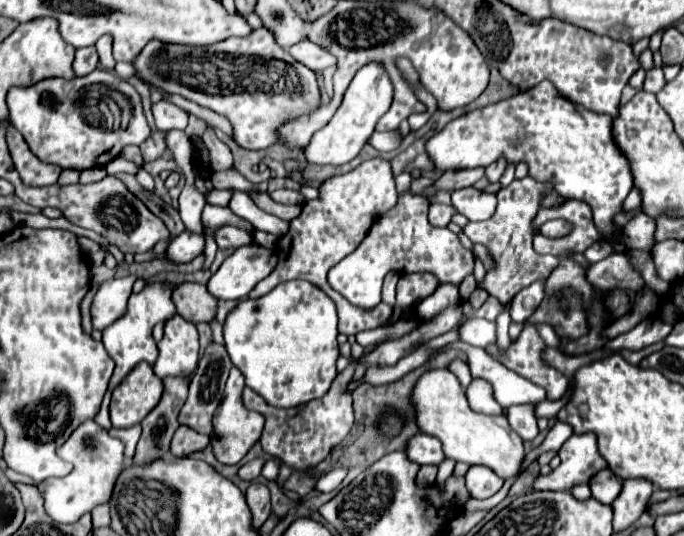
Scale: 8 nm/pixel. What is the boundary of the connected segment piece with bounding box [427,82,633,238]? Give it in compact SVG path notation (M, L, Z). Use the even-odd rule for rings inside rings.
M543 82L449 122L429 138L427 152L437 170L485 168L501 156L509 164L525 162L529 176L537 182L549 182L561 196L587 202L599 234L613 238L621 234L621 228L613 226L613 216L631 192L633 176L629 174L629 162L613 142L611 122L611 116L573 104L559 96L555 86Z

